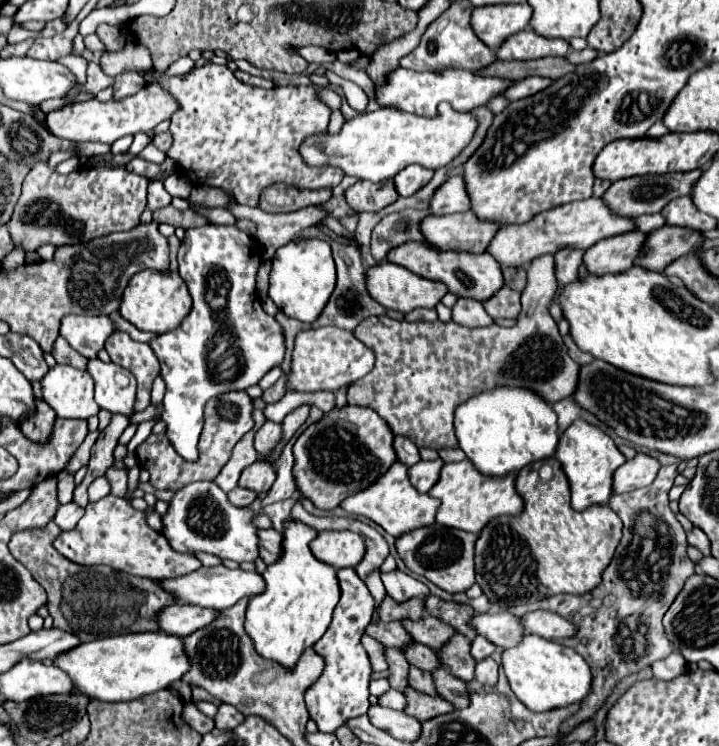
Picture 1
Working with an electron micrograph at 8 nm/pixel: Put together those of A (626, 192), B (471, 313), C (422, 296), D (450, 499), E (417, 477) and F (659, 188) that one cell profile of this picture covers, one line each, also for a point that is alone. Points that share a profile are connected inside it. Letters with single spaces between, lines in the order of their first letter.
A F
B
C
D
E

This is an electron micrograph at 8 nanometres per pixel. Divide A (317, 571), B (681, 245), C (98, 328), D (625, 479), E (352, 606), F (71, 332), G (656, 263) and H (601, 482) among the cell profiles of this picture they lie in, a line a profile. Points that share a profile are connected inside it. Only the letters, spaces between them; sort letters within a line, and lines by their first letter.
A
B G
C F
D
E
H

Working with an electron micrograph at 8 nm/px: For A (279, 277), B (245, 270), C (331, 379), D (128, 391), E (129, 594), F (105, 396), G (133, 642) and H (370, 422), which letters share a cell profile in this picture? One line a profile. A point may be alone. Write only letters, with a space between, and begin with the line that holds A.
A
B
C
D F
E
G
H

